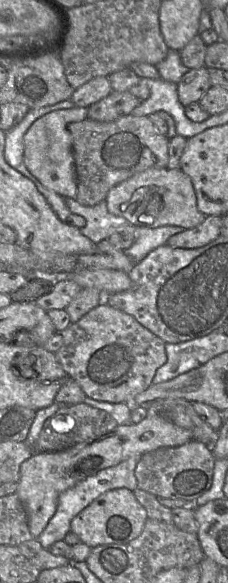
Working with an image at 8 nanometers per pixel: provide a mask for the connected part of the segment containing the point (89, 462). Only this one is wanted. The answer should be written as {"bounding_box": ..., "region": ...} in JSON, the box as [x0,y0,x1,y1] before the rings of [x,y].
{"bounding_box":[16,413,192,539],"region":[[[148,413],[148,415],[138,423],[117,425],[114,430],[106,434],[83,443],[76,444],[68,449],[58,452],[35,452],[20,466],[20,482],[16,492],[27,512],[28,526],[31,534],[36,539],[43,532],[56,511],[59,495],[74,486],[76,483],[89,476],[95,475],[100,470],[115,466],[132,455],[144,454],[163,447],[180,446],[192,439],[192,433],[188,429],[175,425],[158,413]]]}

